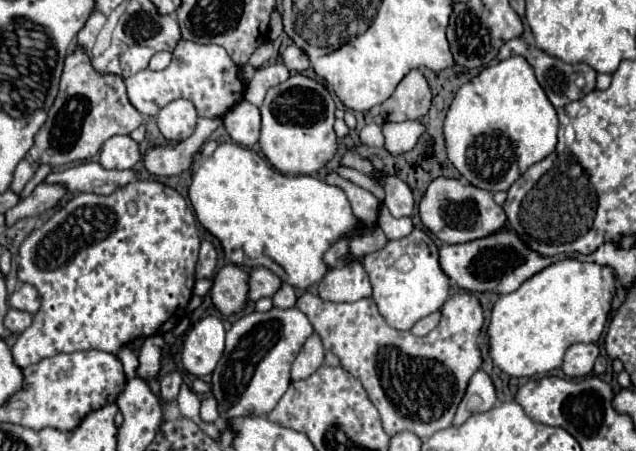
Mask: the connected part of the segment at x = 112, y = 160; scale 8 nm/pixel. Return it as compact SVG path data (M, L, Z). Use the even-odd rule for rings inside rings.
M117 135L103 143L99 163L103 169L131 169L139 159L139 145L131 137Z

